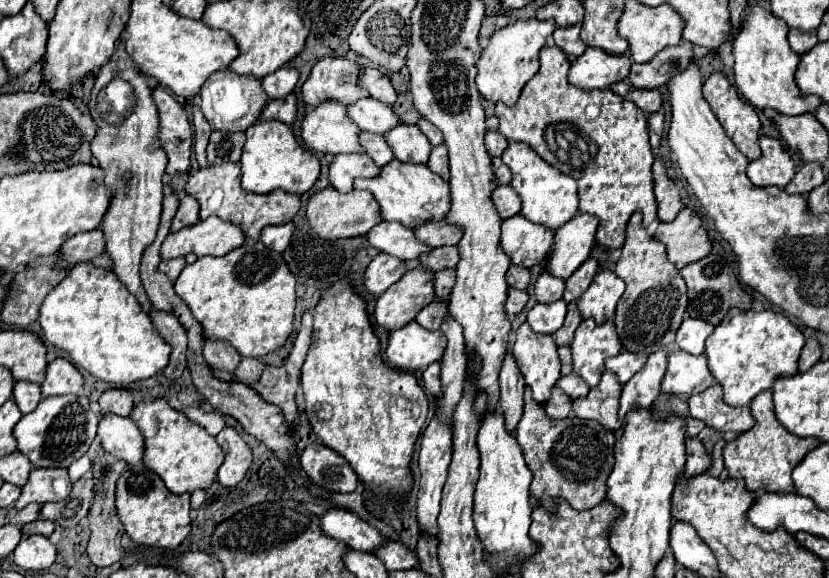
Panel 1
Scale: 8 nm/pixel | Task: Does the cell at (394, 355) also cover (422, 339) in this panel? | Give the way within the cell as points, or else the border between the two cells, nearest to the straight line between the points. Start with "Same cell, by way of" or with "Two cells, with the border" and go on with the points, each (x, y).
Same cell, by way of (403, 360)

